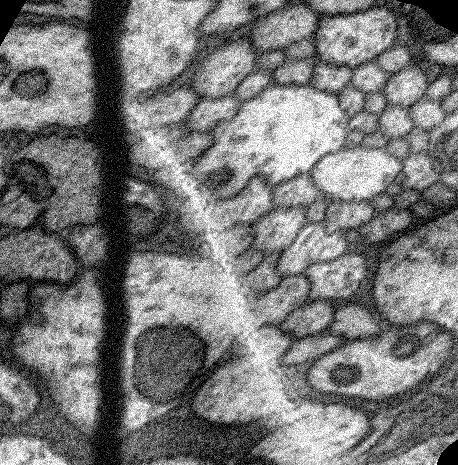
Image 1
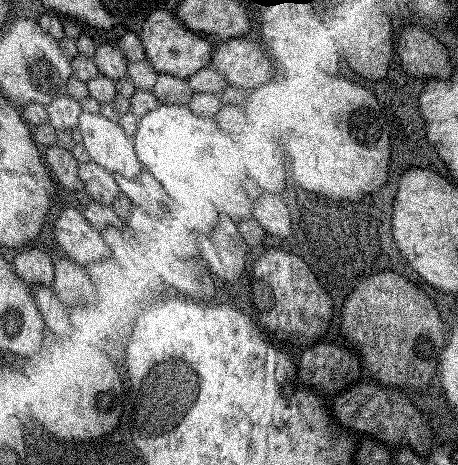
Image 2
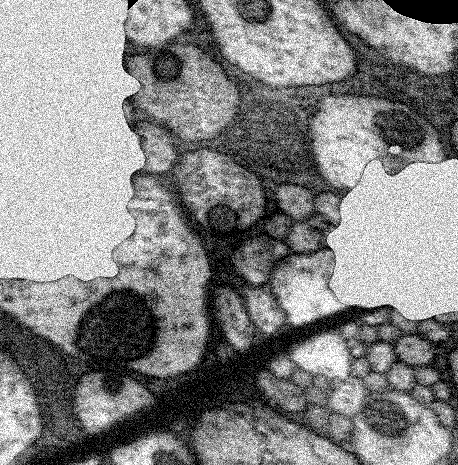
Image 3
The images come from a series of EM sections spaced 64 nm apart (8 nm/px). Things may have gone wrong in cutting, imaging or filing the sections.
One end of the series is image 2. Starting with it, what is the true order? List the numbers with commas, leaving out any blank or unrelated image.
2, 3, 1

